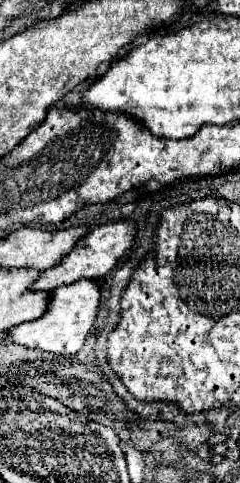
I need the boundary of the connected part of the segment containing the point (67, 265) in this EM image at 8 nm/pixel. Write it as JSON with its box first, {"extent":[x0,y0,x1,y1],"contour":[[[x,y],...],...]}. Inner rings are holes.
{"extent":[31,222,135,290],"contour":[[[115,222],[115,224],[103,224],[103,226],[97,226],[97,228],[91,228],[87,232],[87,236],[83,236],[83,240],[79,240],[79,244],[75,244],[75,248],[63,256],[63,260],[55,266],[55,268],[49,268],[45,272],[41,272],[39,280],[35,280],[31,284],[31,290],[53,290],[57,286],[65,286],[65,284],[73,284],[77,280],[99,280],[103,278],[105,274],[109,274],[119,258],[129,250],[129,246],[133,244],[133,238],[135,238],[135,224],[133,222]]]}

